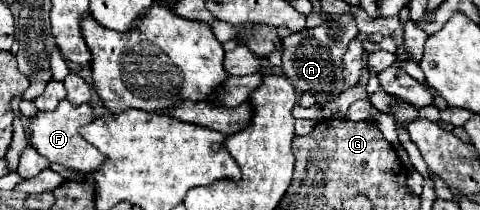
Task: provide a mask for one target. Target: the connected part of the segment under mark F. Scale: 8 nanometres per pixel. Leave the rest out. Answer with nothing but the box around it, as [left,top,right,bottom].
[29,100,103,174]

